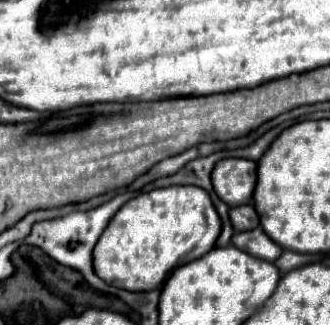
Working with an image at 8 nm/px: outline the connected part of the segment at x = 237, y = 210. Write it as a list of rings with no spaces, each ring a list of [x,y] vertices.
[[[239,205],[231,209],[231,223],[235,231],[251,231],[259,227],[259,215],[255,213],[253,205]]]

